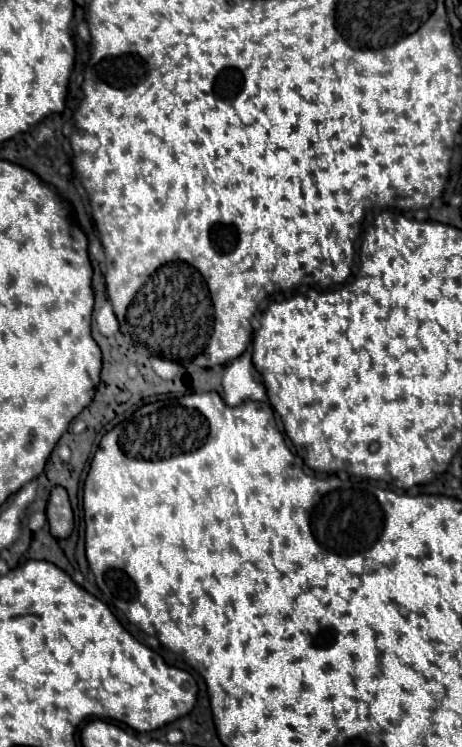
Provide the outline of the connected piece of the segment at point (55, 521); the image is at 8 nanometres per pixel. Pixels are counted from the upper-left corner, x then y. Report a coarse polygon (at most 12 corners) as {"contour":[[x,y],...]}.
{"contour":[[51,491],[47,521],[55,539],[65,539],[73,531],[67,491]]}

